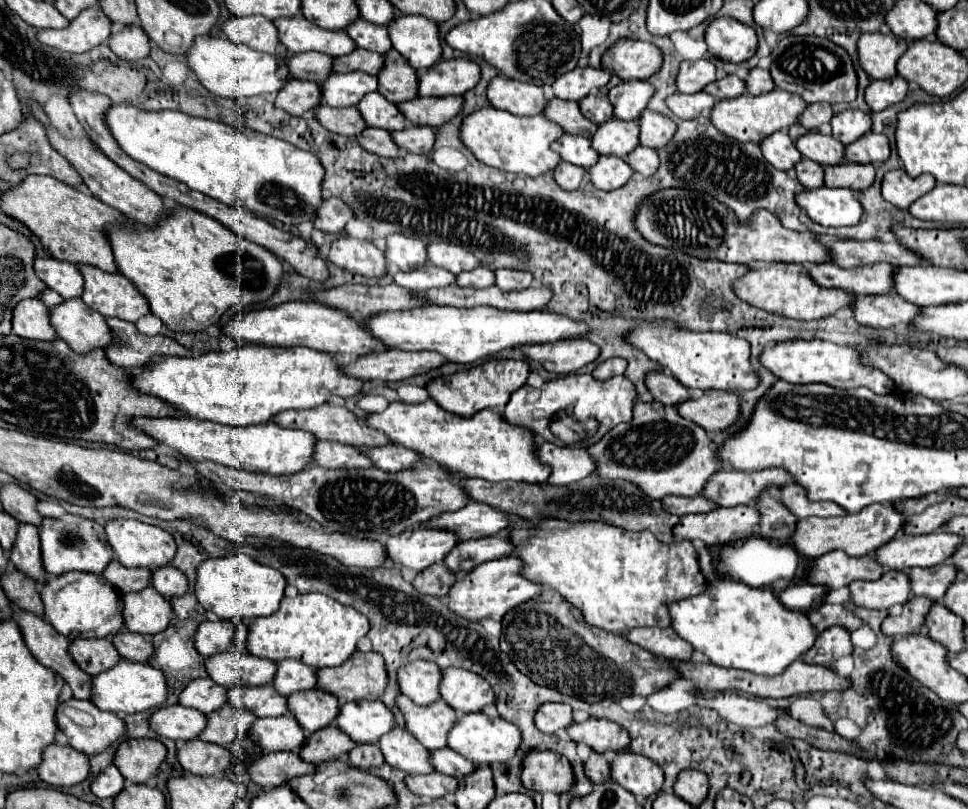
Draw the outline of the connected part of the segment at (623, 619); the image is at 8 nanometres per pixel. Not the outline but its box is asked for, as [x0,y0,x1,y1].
[509,517,707,635]

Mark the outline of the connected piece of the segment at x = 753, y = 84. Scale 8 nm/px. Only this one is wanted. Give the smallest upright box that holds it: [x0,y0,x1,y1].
[745,67,775,95]

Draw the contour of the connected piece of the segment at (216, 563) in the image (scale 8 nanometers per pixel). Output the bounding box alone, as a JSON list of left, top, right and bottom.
[195,553,285,619]

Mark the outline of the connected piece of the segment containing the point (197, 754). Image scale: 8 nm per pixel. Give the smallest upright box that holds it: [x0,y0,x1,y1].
[177,739,233,777]

